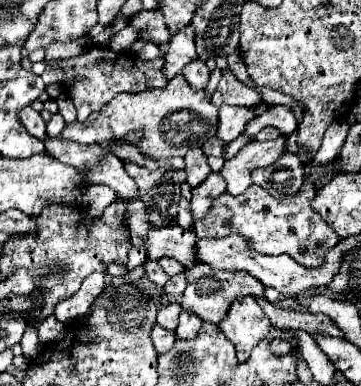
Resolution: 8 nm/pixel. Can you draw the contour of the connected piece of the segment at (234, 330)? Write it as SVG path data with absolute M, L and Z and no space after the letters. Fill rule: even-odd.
M248 296L230 306L224 322L220 322L218 328L234 344L236 358L244 362L250 356L250 350L256 346L256 342L268 336L270 320L266 318L256 298Z

